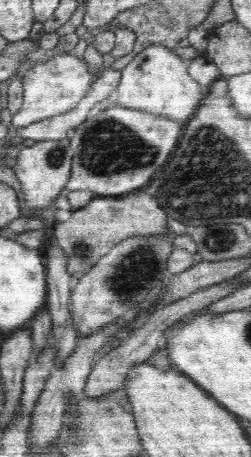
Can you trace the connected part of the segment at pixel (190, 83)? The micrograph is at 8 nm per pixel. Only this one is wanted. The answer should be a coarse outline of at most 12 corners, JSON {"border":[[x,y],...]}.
{"border":[[149,45],[120,70],[117,104],[185,126],[206,97],[188,63]]}

